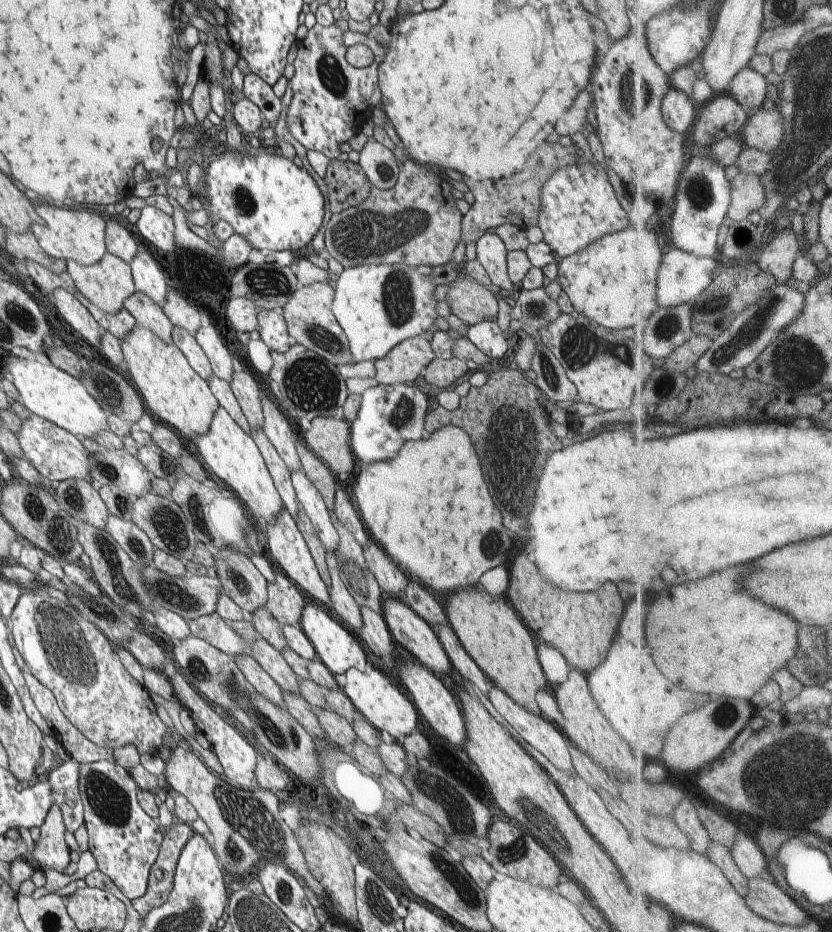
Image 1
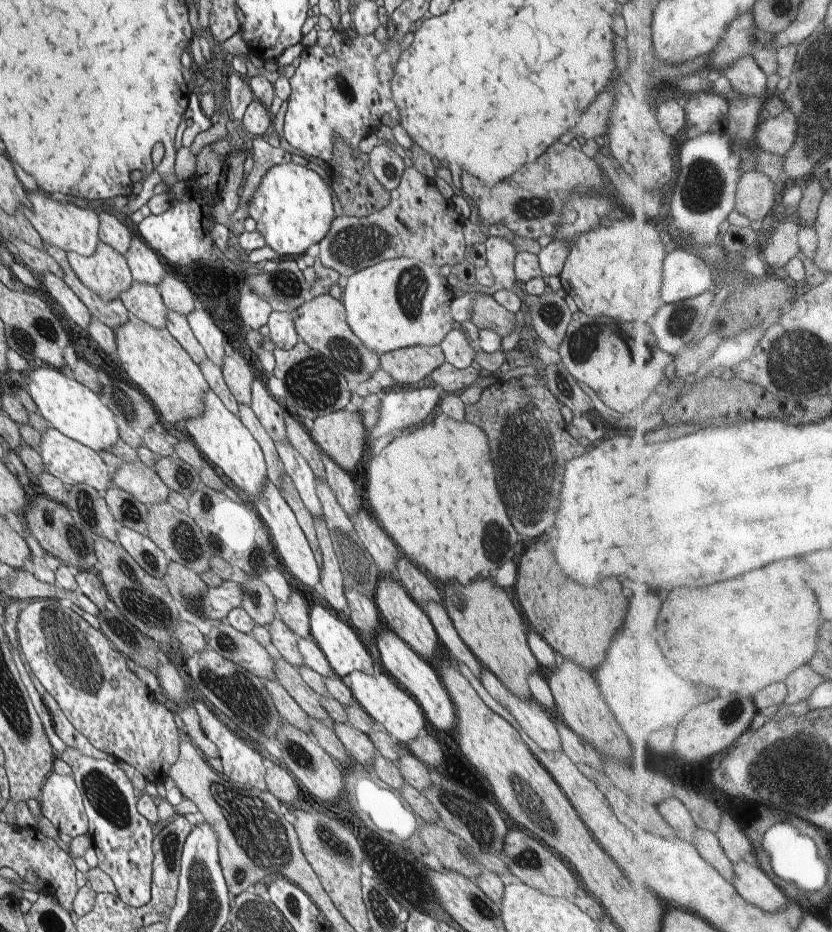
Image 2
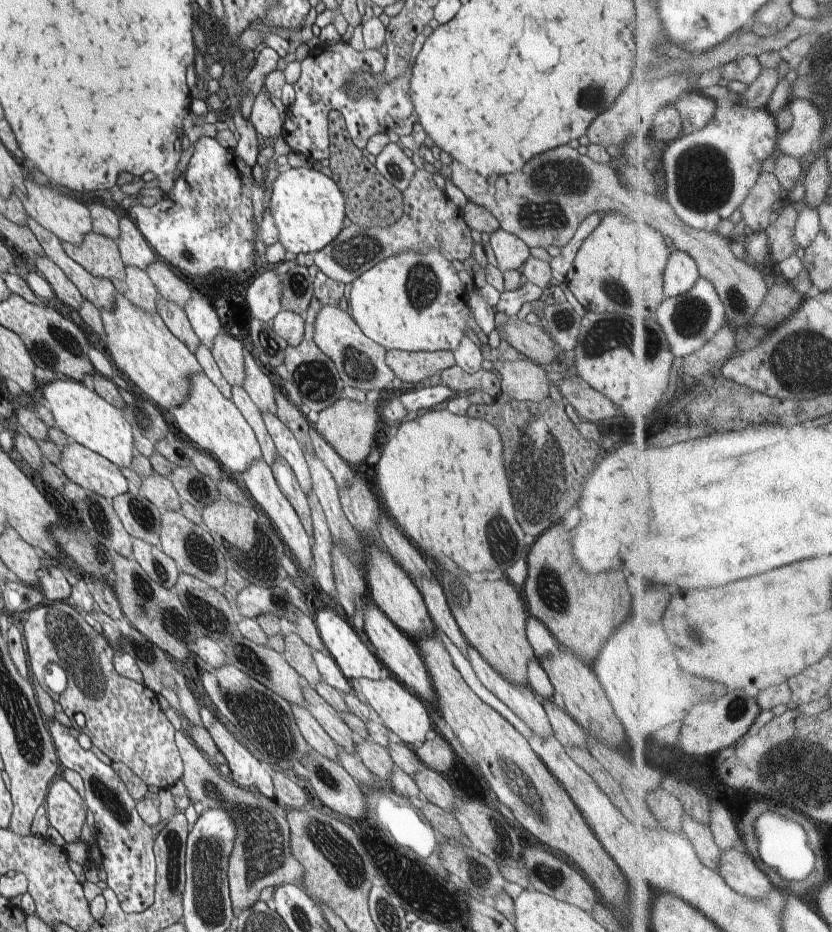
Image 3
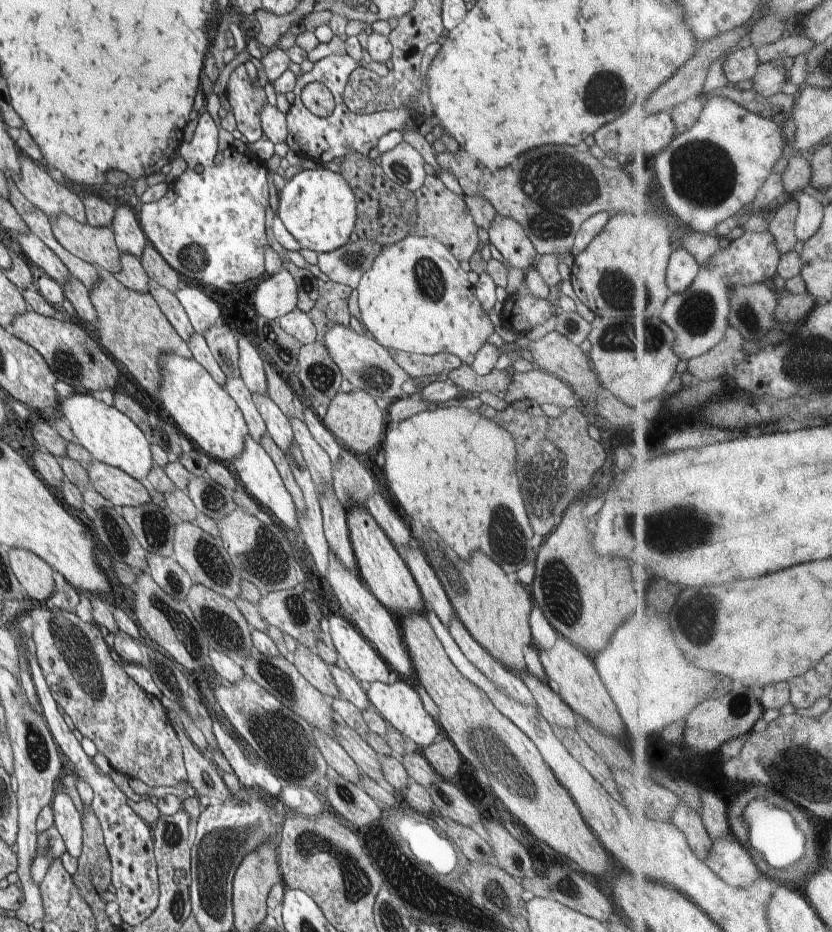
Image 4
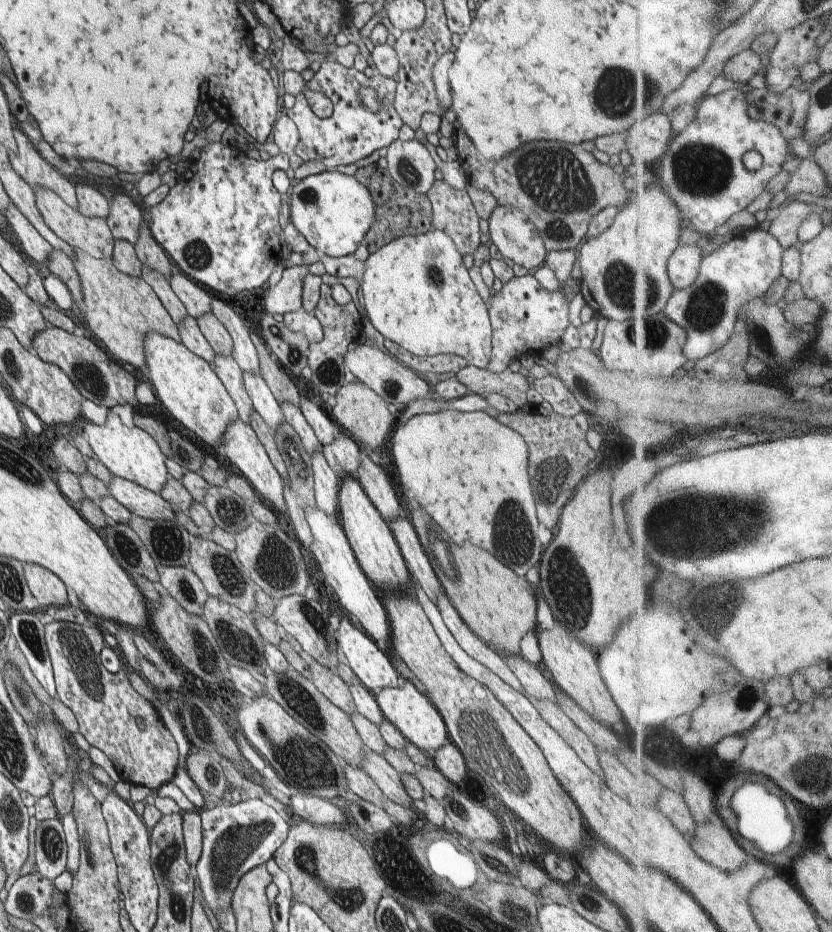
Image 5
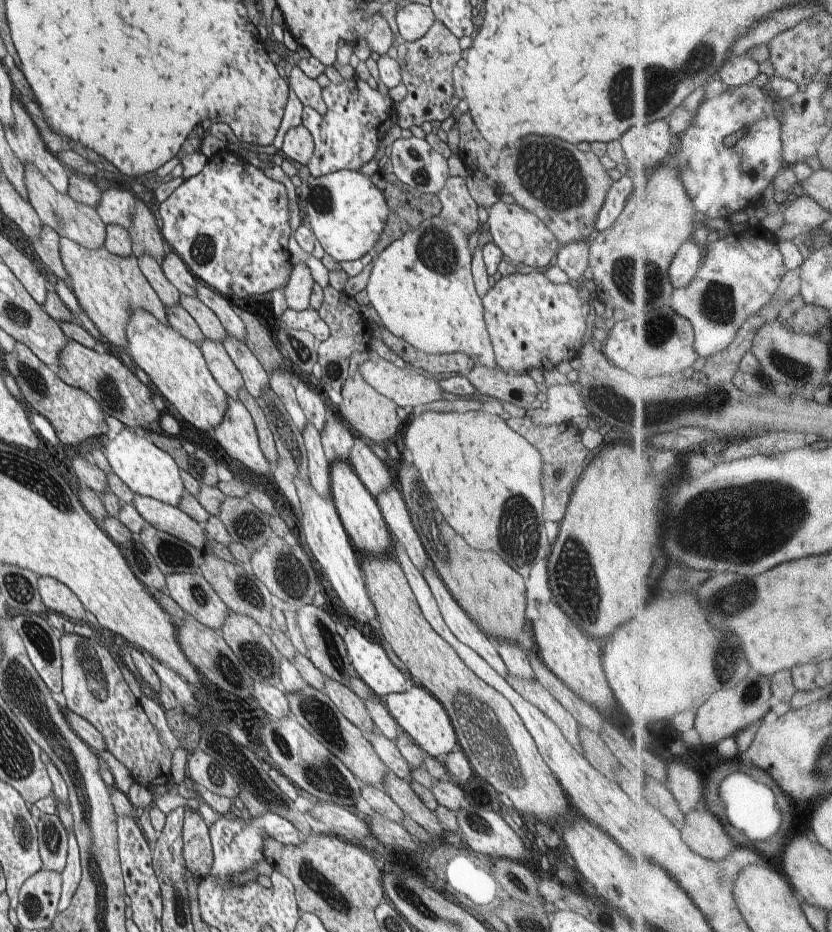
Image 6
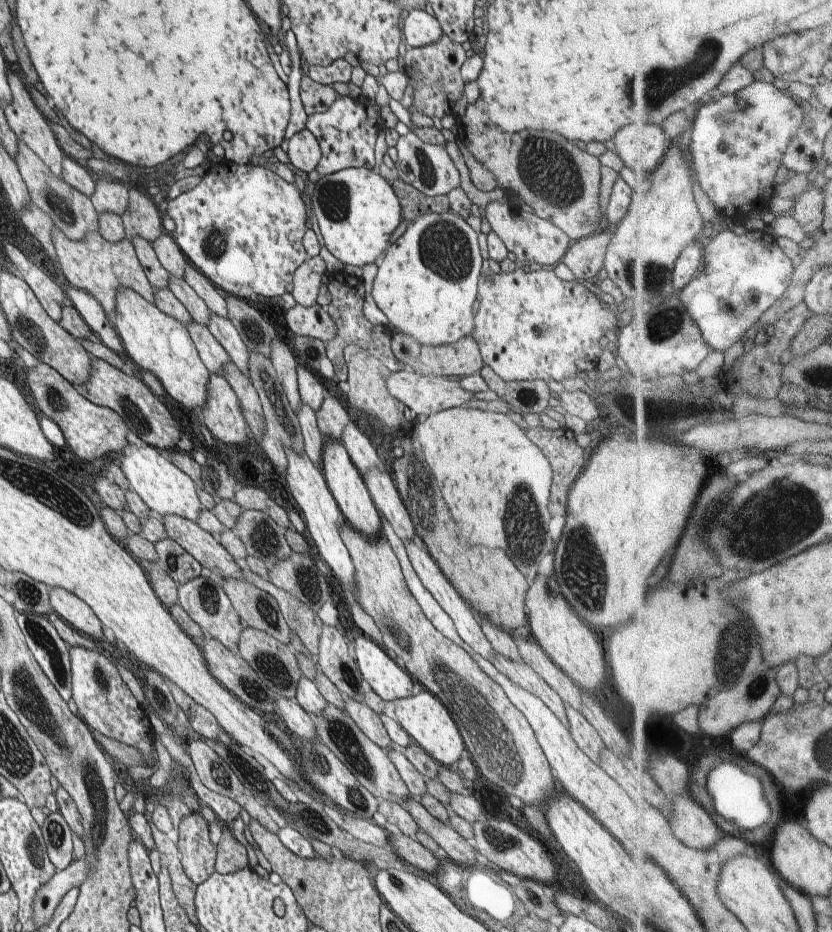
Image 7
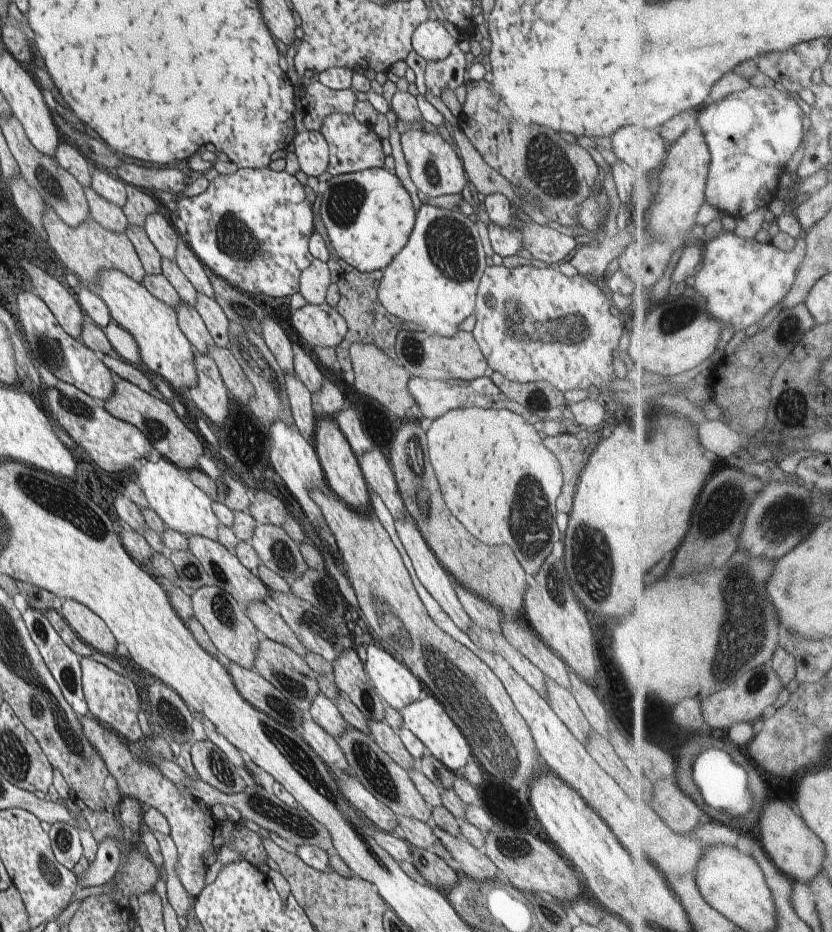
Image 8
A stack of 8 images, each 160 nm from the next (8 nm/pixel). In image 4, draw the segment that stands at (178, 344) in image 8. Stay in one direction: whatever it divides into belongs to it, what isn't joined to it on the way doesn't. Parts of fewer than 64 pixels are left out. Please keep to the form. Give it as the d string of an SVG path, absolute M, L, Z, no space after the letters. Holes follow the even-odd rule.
M164 353L159 358L159 367L161 385L155 398L163 413L170 414L170 418L176 422L178 432L222 463L236 460L243 453L249 430L242 411L225 388L194 357Z

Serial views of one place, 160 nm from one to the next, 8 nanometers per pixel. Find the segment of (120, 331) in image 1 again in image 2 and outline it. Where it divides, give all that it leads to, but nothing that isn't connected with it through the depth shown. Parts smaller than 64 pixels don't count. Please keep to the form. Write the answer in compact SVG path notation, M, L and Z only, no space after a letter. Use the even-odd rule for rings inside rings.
M43 241L43 248L60 265L64 282L88 307L92 317L98 318L112 330L116 330L117 327L128 322L129 312L120 298L105 301L93 290L90 290L72 270L65 250L58 249L56 245L50 245L48 241Z

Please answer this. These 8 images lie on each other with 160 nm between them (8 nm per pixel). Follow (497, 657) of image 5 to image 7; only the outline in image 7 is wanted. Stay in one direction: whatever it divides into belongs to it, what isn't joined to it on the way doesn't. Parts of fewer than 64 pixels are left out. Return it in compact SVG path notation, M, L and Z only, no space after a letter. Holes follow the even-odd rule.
M418 539L406 540L405 548L408 554L408 559L416 572L418 578L424 587L432 594L432 597L438 602L439 606L450 616L458 636L464 640L465 644L468 644L476 652L480 654L482 658L490 661L494 658L494 648L488 642L488 638L482 632L482 628L479 624L479 617L473 609L466 604L464 598L460 597L460 594L454 590L454 586L450 585L450 582L446 580L446 576L440 571L437 562L433 560L433 557L427 551L427 548L420 543Z

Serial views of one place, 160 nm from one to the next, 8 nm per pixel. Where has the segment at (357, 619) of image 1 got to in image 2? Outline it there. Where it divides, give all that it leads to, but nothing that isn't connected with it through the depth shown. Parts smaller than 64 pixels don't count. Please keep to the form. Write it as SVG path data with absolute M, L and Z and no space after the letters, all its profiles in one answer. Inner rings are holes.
M316 517L315 529L321 550L322 566L320 568L320 580L318 588L328 598L328 604L339 612L341 617L348 616L349 608L345 597L344 577L338 563L338 556L334 551L334 544L328 535L328 526L325 519Z

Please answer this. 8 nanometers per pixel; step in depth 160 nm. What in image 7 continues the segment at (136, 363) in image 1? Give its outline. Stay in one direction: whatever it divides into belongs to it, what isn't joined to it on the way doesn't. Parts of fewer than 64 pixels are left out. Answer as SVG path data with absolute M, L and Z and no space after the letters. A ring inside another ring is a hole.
M54 227L52 242L56 250L56 264L68 280L67 283L92 294L92 297L96 298L96 301L100 302L100 306L104 308L108 322L112 320L112 315L116 312L116 296L120 288L134 290L144 300L155 304L155 290L148 282L130 240L124 238L118 243L110 243L104 240L99 232L92 232L78 242L74 242L66 238L66 234L60 232L60 228Z

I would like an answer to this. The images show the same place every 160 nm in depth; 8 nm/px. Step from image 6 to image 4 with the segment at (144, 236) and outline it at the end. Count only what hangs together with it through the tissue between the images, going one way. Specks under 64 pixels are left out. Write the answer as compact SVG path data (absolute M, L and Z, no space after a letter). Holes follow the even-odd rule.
M150 242L144 247L139 258L144 270L152 281L158 282L164 288L170 289L174 294L176 289L182 288L186 283L180 278L180 273L175 271Z

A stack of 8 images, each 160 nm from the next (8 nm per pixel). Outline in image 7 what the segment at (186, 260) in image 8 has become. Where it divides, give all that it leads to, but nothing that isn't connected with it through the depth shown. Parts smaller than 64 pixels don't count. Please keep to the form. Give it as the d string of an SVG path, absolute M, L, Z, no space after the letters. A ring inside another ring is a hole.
M190 263L184 270L183 280L204 300L212 314L218 314L220 318L228 319L227 303L222 292Z

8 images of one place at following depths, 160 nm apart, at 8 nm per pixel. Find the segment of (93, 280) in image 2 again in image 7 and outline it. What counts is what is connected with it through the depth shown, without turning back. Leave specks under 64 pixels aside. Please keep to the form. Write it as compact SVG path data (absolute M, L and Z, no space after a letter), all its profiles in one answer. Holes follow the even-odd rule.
M18 143L15 164L26 184L31 202L52 218L55 227L60 228L60 232L66 234L66 238L78 242L92 232L99 232L99 214L92 205L91 198L66 184L62 178L54 176L50 168L47 168L24 143Z

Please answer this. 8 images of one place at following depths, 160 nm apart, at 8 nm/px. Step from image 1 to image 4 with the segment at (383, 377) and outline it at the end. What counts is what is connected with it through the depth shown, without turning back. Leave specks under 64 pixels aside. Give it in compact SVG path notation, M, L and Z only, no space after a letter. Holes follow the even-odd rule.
M392 351L392 356L414 380L419 380L422 376L440 376L442 372L446 374L463 365L462 359L452 353L430 356Z

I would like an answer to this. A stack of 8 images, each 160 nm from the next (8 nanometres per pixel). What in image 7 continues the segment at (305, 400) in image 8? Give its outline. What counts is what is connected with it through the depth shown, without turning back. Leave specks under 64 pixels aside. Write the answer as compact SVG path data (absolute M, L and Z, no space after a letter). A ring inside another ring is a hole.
M302 403L300 410L296 414L302 434L304 453L316 468L321 469L326 440L320 433L315 412L308 404Z

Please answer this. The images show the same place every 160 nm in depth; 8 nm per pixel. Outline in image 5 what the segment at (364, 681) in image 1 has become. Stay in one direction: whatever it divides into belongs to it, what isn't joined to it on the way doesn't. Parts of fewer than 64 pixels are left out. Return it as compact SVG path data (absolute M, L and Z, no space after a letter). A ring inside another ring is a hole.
M407 681L404 688L385 688L375 693L383 715L405 736L407 742L415 744L420 750L426 751L430 757L449 742L449 734L441 714L436 710L427 695L421 694L413 683Z

